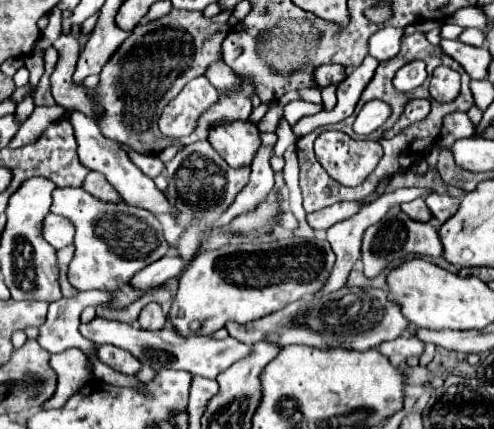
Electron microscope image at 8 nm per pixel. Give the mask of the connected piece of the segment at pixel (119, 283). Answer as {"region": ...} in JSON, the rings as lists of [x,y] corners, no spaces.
{"region":[[[56,188],[54,204],[50,208],[54,214],[72,220],[76,234],[74,246],[76,256],[70,264],[68,278],[78,290],[120,290],[120,298],[116,298],[110,306],[120,308],[128,306],[132,300],[140,296],[128,288],[128,280],[154,260],[160,260],[168,252],[168,242],[162,236],[162,226],[154,218],[152,212],[144,208],[130,206],[126,202],[104,202],[84,188]]]}

